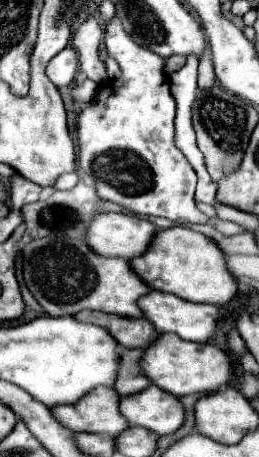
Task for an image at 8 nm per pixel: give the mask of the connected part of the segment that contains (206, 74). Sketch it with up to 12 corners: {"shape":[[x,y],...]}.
{"shape":[[210,48],[200,56],[198,86],[210,88],[214,72],[210,62]]}

